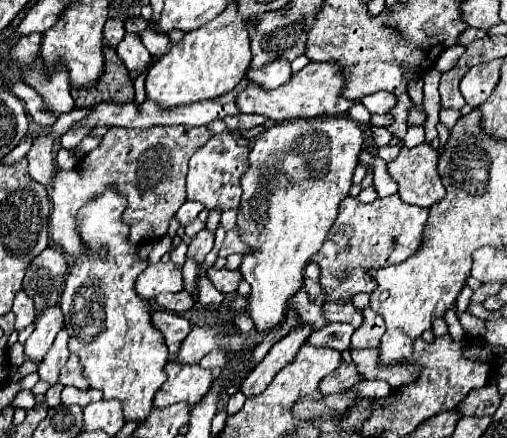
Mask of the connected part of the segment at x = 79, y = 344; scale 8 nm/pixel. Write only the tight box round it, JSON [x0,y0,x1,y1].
[60,186,170,422]

